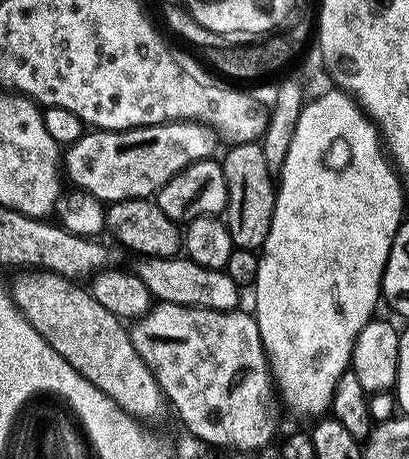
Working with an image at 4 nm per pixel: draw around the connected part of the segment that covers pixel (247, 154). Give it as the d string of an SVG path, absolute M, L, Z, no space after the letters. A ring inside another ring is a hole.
M249 141L243 145L231 145L225 150L226 158L221 158L222 181L226 185L226 213L224 220L228 231L232 235L232 243L240 249L261 250L263 243L268 239L268 231L272 227L274 214L274 198L276 196L276 181L270 175L267 160L261 144Z

